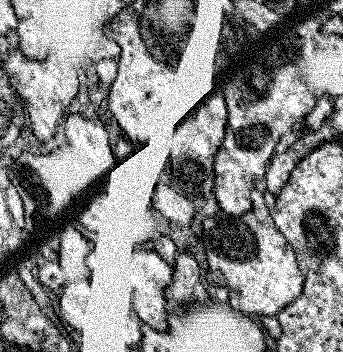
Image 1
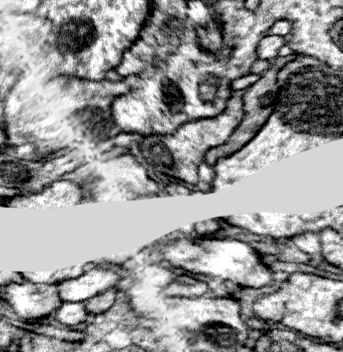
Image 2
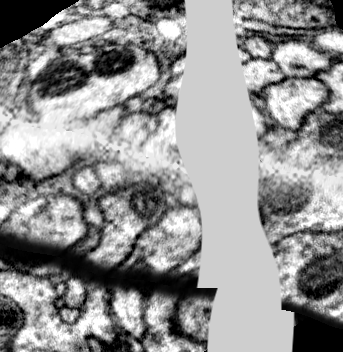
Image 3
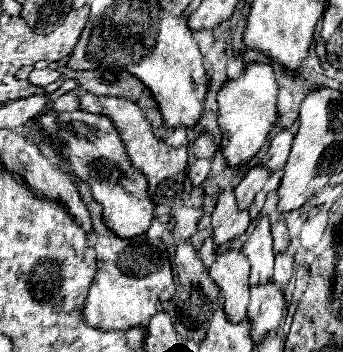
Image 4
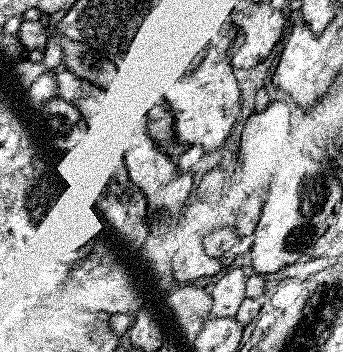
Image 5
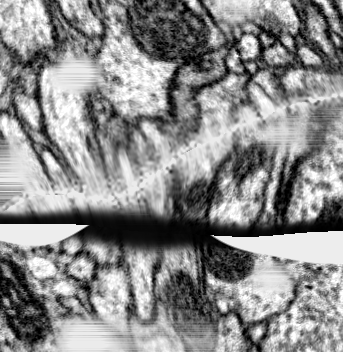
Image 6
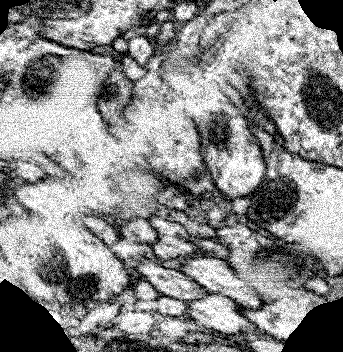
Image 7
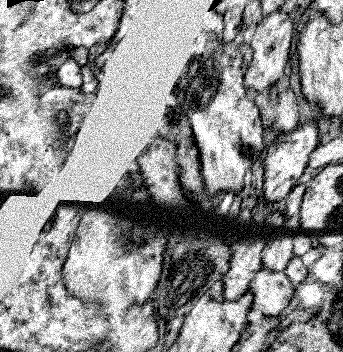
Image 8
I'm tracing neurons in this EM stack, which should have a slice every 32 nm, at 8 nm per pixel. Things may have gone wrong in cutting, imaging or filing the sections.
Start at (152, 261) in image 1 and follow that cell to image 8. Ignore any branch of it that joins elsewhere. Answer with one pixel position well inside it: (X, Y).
(247, 252)

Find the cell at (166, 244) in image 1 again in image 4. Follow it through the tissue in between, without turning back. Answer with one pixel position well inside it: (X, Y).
(208, 253)

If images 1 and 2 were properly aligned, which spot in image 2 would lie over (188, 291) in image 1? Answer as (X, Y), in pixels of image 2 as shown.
(33, 173)

